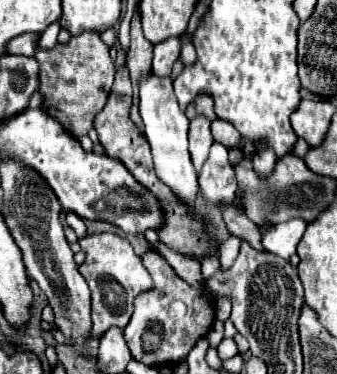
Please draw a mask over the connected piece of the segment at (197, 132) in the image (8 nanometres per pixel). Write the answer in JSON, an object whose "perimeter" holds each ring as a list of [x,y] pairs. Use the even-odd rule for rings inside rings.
{"perimeter":[[[198,116],[190,122],[190,154],[192,154],[192,162],[196,172],[200,172],[202,164],[208,158],[208,150],[212,146],[214,138],[210,134],[210,120]]]}

